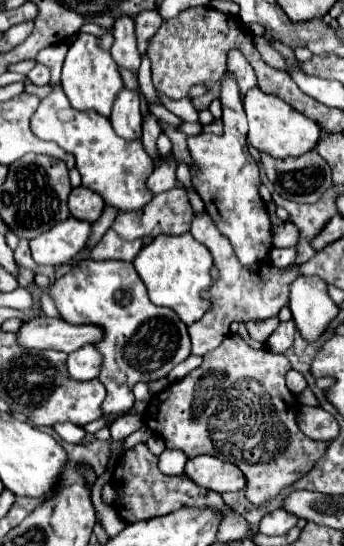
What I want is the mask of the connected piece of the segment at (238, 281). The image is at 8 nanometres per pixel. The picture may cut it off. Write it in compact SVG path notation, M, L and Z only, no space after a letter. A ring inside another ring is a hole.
M205 210L195 212L193 224L191 224L191 234L209 248L209 252L213 254L215 266L219 270L219 278L211 284L209 290L205 290L201 294L203 300L209 302L207 312L203 314L201 320L197 320L195 324L191 324L187 328L189 338L191 338L191 354L203 356L203 354L215 350L223 342L223 338L229 334L227 328L231 326L231 322L267 320L267 318L279 316L279 312L289 306L291 282L295 282L295 278L299 278L301 274L299 274L299 264L291 264L287 268L277 268L277 266L271 266L269 262L259 262L253 268L241 266L239 260L235 258L231 244L227 242L227 238L223 238L223 234L219 234L215 222L211 220L211 216Z

